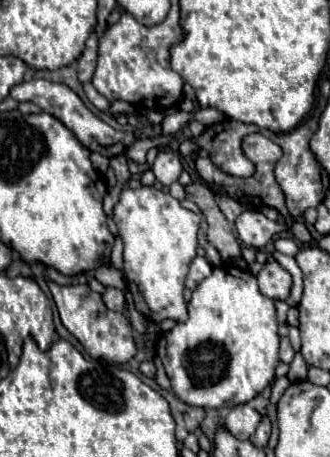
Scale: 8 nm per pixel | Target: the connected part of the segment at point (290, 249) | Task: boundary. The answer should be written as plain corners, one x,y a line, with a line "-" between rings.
277,239
275,241
275,249
281,251
281,253
285,253
285,255
295,257
297,251
299,251
299,245
297,245
297,241
291,241
291,239

